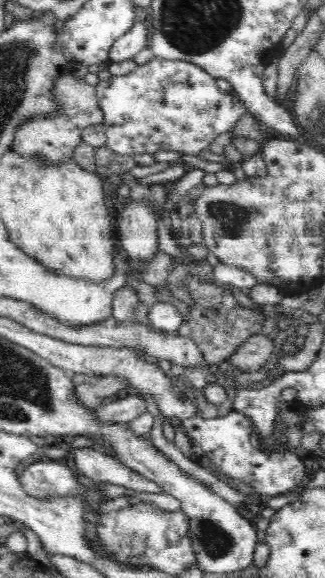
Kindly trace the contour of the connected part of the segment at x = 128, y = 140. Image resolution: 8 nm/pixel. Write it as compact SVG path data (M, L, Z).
M156 57L138 65L126 75L111 76L108 81L100 81L94 86L98 106L104 113L104 128L107 136L106 145L122 156L137 153L157 153L157 151L177 151L185 155L199 154L208 149L212 141L223 131L231 129L241 113L246 111L240 99L221 93L216 78L209 75L202 67L190 61L166 60Z

